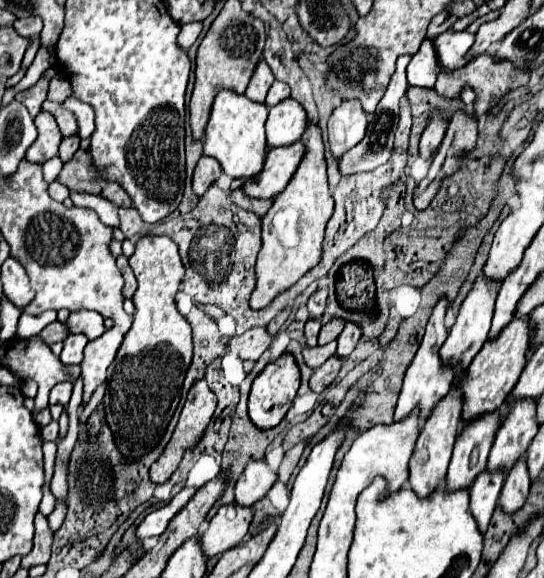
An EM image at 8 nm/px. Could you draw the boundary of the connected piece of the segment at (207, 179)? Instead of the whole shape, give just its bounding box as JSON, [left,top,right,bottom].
[193,157,221,197]

